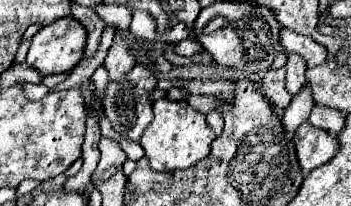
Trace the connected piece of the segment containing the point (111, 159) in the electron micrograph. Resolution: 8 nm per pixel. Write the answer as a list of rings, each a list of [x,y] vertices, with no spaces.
[[[101,139],[99,141],[99,151],[101,151],[101,159],[99,159],[99,165],[97,165],[97,169],[95,169],[95,175],[93,175],[93,179],[101,179],[99,175],[105,171],[105,169],[109,169],[109,167],[121,167],[123,163],[125,163],[125,159],[127,159],[127,155],[125,155],[125,151],[121,151],[121,147],[117,145],[117,141],[113,141],[113,139]]]

